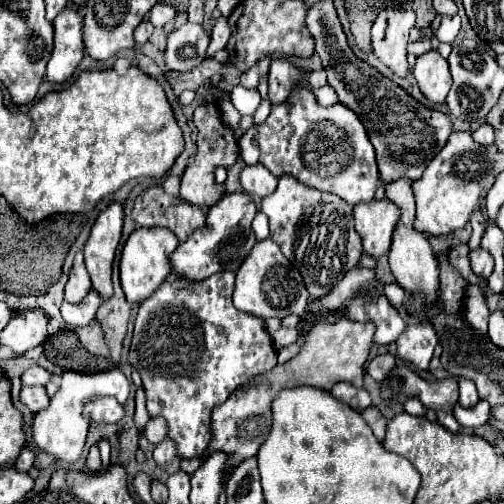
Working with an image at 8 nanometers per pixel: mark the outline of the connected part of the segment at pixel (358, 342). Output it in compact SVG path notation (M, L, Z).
M336 309L336 321L320 319L318 323L314 323L308 329L306 343L296 357L292 357L284 365L276 365L268 373L258 375L250 383L240 385L222 405L212 411L212 439L206 449L206 455L214 451L224 451L232 455L226 475L236 463L254 457L264 439L268 437L268 431L272 429L272 401L282 389L314 385L330 391L332 385L338 381L348 381L354 387L362 387L364 363L368 359L370 347L374 345L374 331L374 323L346 319L346 313L342 313L342 309Z

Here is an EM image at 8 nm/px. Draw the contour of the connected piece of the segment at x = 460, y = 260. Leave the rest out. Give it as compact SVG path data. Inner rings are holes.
M458 245L458 247L452 247L450 249L450 255L448 255L448 261L452 265L452 269L456 269L464 279L468 279L470 285L478 285L478 287L484 287L486 285L486 279L478 279L478 275L474 275L470 269L470 261L468 261L468 245Z

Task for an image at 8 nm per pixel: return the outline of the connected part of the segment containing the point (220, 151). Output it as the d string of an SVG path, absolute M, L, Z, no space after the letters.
M216 105L198 107L194 111L194 123L198 127L198 141L196 141L198 151L194 155L194 163L190 167L186 167L186 171L182 175L180 199L190 203L190 205L196 205L196 207L212 207L226 193L226 187L218 185L214 181L214 167L218 167L218 165L222 165L222 167L232 165L236 161L236 157L238 157L238 143L234 141L234 135L228 129L228 125L220 119Z

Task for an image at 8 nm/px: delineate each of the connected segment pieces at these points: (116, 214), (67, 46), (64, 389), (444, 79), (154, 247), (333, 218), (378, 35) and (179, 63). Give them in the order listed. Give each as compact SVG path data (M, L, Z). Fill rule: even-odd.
M110 203L108 209L98 215L92 233L84 245L88 275L92 279L92 287L100 293L102 299L108 299L112 295L112 261L122 237L122 225L124 205Z
M66 9L54 19L54 51L46 67L46 79L50 83L64 83L72 77L74 69L84 59L82 45L82 15L74 9Z
M120 369L110 371L98 371L98 373L78 373L78 371L64 371L62 383L56 395L50 397L50 407L36 413L34 425L32 425L32 437L40 451L52 455L54 459L74 463L80 459L84 447L86 447L86 435L90 425L90 415L84 415L84 407L98 397L116 397L120 405L126 403L130 391L128 379L122 375Z
M436 49L416 59L412 75L428 101L444 103L448 89L452 85L452 77L448 71L448 61Z
M162 227L136 229L128 237L122 251L122 259L120 259L120 279L122 279L122 289L126 293L126 299L130 303L146 301L160 287L160 283L172 273L170 255L176 247L178 247L176 235L172 235L172 231Z
M282 175L276 191L262 199L260 211L270 219L270 237L300 271L312 299L328 295L350 269L358 267L364 247L354 229L352 205L340 197L304 187L292 175Z
M382 7L376 13L376 19L370 31L372 53L402 77L410 71L406 61L406 45L414 23L416 23L414 11Z
M184 23L168 35L166 65L172 71L190 71L198 67L210 45L210 33L200 23Z

